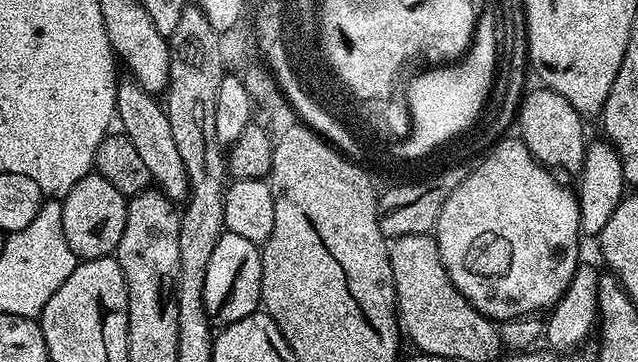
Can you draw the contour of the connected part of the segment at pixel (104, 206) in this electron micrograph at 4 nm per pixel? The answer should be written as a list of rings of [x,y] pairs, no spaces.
[[[99,173],[81,174],[73,183],[60,203],[63,238],[81,260],[111,256],[122,241],[122,229],[126,229],[128,199]]]

